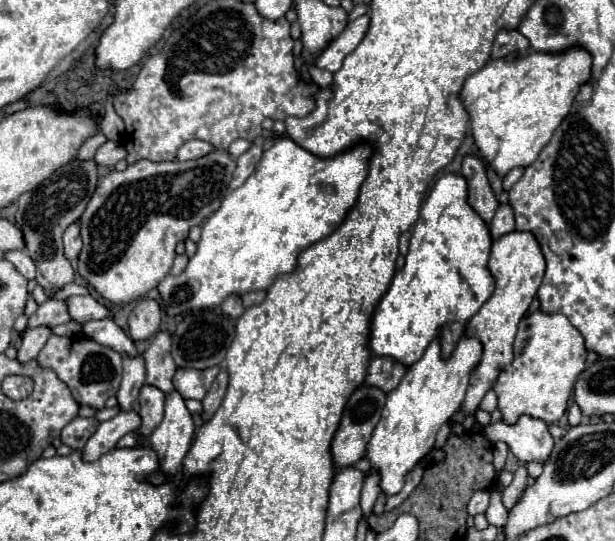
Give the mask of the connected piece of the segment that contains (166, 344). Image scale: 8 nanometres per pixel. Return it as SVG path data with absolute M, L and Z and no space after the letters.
M158 332L144 352L144 364L146 364L146 384L156 386L164 394L170 394L174 390L172 386L172 374L176 372L176 364L170 354L170 334Z

